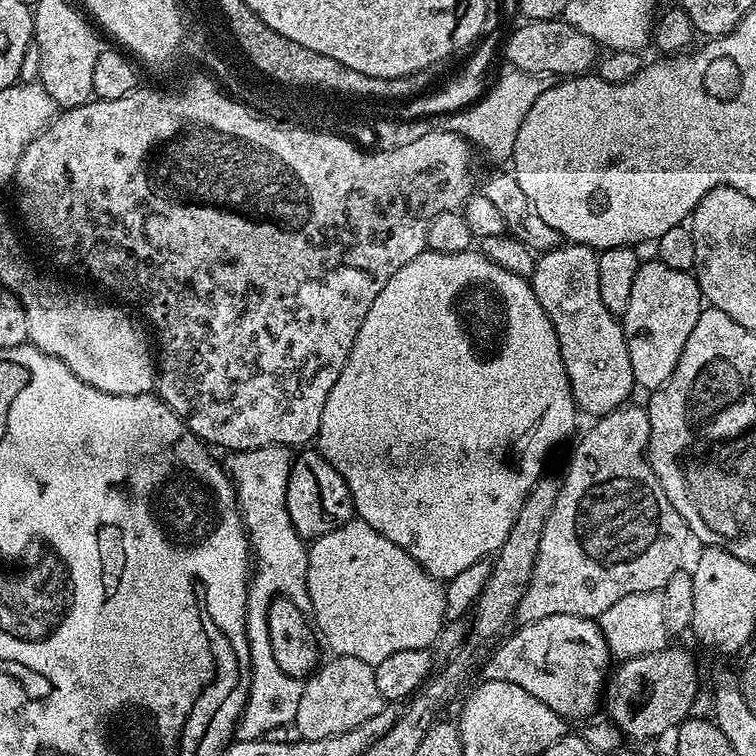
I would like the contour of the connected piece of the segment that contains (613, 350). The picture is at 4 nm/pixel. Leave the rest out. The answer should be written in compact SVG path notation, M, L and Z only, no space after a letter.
M564 242L554 250L539 253L530 283L538 302L542 302L542 310L546 310L546 318L550 318L550 326L554 326L554 334L558 338L562 362L577 409L581 413L589 412L592 418L599 418L616 408L625 407L629 403L628 395L632 388L637 387L637 383L634 370L630 366L630 350L626 350L624 325L617 316L610 314L610 310L606 310L602 303L602 293L598 287L597 249L585 244Z

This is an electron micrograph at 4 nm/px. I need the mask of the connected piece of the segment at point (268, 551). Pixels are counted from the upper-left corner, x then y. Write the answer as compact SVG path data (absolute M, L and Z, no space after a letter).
M283 444L262 446L245 452L234 452L227 457L226 471L236 488L240 503L240 517L248 533L248 546L254 567L248 582L246 598L246 638L252 663L252 681L248 701L236 723L236 740L262 740L275 728L284 728L295 721L298 702L304 693L303 683L286 674L274 659L270 646L268 608L277 598L287 598L304 606L308 604L308 550L309 545L294 530L286 510L286 486L294 459L291 447Z

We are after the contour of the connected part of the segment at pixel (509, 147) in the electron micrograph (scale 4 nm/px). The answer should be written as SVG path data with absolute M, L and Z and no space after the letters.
M511 74L504 76L496 85L487 89L476 103L454 112L447 117L447 131L458 134L467 140L473 149L485 152L496 160L511 161L514 150L514 138L518 138L518 126L522 126L522 118L530 114L530 106L548 89L550 80L547 76L529 76L527 74Z

